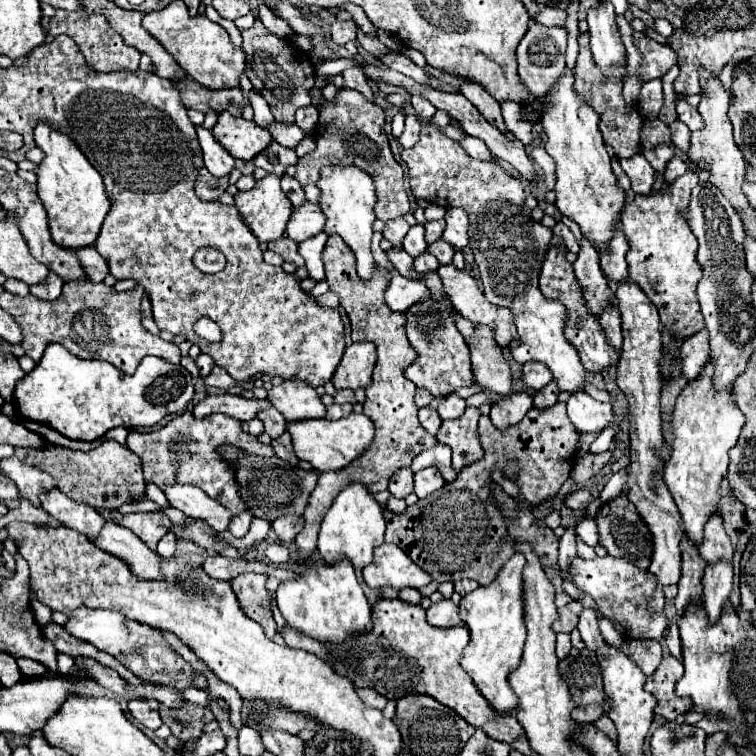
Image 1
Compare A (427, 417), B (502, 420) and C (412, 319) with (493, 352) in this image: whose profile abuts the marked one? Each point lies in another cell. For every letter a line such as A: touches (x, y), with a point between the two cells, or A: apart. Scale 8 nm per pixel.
A: apart
B: touches (508, 395)
C: touches (471, 364)

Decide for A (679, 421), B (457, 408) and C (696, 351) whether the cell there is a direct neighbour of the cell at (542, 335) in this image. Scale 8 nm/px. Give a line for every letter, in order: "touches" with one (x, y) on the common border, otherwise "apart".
A: apart
B: apart
C: apart

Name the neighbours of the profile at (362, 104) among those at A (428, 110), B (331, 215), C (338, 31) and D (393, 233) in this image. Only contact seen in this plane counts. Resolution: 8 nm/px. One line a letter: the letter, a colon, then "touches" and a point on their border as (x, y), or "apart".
A: apart
B: touches (361, 169)
C: apart
D: touches (393, 218)

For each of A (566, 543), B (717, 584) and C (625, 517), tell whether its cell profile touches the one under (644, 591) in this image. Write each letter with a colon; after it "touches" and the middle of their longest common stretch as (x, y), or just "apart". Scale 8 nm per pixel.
A: touches (566, 566)
B: apart
C: touches (628, 561)

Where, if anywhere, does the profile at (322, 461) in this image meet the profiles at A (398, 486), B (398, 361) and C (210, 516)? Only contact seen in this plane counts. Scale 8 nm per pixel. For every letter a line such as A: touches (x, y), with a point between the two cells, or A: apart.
A: apart
B: touches (363, 452)
C: apart

